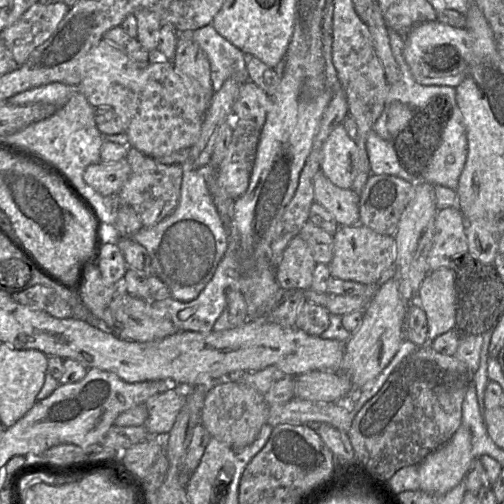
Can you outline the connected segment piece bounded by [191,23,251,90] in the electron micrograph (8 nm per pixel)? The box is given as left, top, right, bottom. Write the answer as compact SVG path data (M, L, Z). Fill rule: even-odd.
M212 23L192 31L191 38L208 58L214 90L230 78L239 83L251 81L244 53L223 38Z

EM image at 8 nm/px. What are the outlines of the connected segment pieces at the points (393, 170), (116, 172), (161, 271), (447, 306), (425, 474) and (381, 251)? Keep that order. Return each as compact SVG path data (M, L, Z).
M371 129L366 135L365 148L371 173L395 175L409 181L412 185L425 182L419 175L409 174L403 168L393 140L384 139Z
M126 159L113 163L98 163L88 166L83 174L87 185L102 196L119 193L131 175L131 167Z
M189 152L189 155L183 160L183 162L179 163L179 165L182 166L183 175L182 175L182 183L181 183L181 189L180 189L180 199L174 211L171 214L169 214L169 216L167 216L162 221L160 221L158 224L156 224L155 226L142 227L136 234L132 236L132 239L136 241L137 243L139 243L141 246L143 246L149 253L151 257L152 265L154 268L154 275L168 286L169 291L170 291L170 297L180 302L189 302L198 297L198 295L205 288L205 286L211 281L218 267L218 264L221 261L221 259L224 257L227 247L229 245L229 233L213 202L211 193L208 188L207 176L205 176L198 170L194 169L190 165L190 163L188 163L190 161L190 157L191 155Z
M441 267L430 271L422 281L416 300L425 311L429 342L456 328L455 272Z
M463 424L445 444L418 464L419 490L442 496L457 486L472 468L472 435Z
M340 225L333 234L333 258L328 263L331 277L350 280L367 286L377 286L395 264L394 236L375 232L361 225Z

